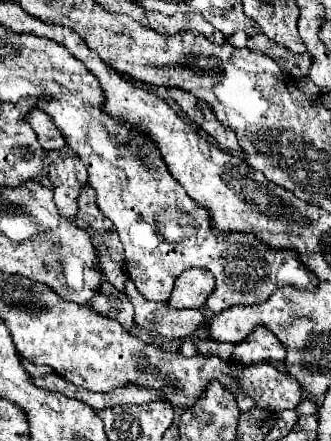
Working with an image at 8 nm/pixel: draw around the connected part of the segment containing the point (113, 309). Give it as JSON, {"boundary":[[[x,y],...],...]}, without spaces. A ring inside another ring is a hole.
{"boundary":[[[100,253],[96,257],[96,271],[102,273],[100,275],[100,289],[98,293],[92,297],[90,305],[94,311],[98,311],[102,317],[114,319],[118,321],[126,331],[134,329],[134,309],[130,299],[126,297],[126,293],[120,293],[104,275],[102,267],[100,267]]]}

